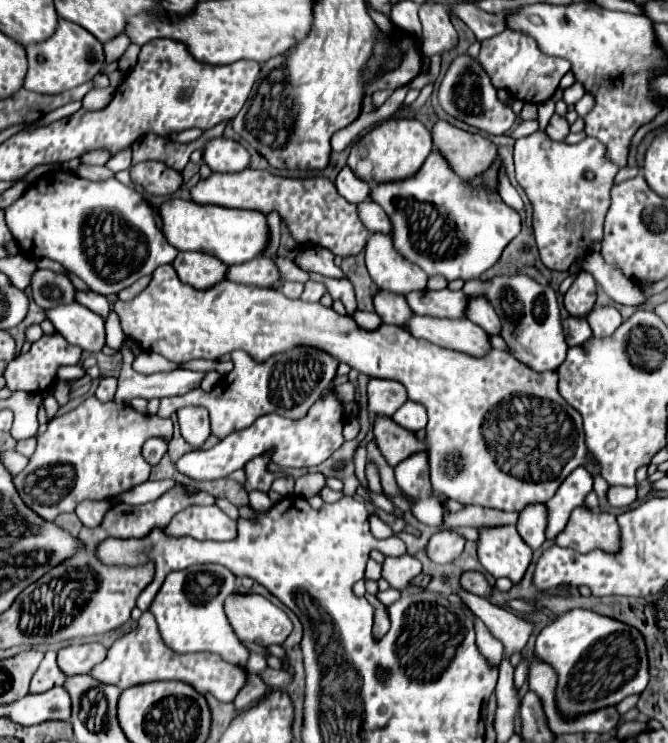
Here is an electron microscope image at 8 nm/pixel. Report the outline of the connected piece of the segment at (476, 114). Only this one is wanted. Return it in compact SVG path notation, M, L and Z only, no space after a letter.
M460 54L456 56L446 74L444 80L440 82L438 88L438 102L442 106L442 110L478 130L484 130L488 134L504 134L512 128L516 116L510 110L510 106L506 106L504 102L498 102L496 98L496 88L492 86L486 70L480 66L478 58L472 58L468 54Z

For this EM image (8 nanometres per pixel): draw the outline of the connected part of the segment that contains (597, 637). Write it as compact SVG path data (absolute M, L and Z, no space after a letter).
M570 610L550 622L538 636L534 656L550 664L558 674L556 686L556 710L564 720L572 720L600 708L616 706L632 694L640 694L648 682L648 658L644 638L632 626L626 626L612 618L602 618L590 610Z

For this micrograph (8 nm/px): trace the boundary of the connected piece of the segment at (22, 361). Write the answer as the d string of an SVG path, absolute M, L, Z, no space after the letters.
M60 334L54 336L42 336L38 342L32 344L32 348L26 354L18 354L4 372L6 378L6 386L16 392L16 390L24 390L24 392L32 392L32 394L40 394L50 390L50 386L54 386L56 382L56 372L60 366L72 366L80 362L80 354L82 350L78 350L78 346L68 344Z

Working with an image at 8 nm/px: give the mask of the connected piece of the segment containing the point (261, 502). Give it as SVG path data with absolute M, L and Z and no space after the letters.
M254 490L254 492L250 492L250 506L258 512L264 512L264 510L270 510L270 506L274 506L274 504L268 498L268 494L262 494L262 492Z

